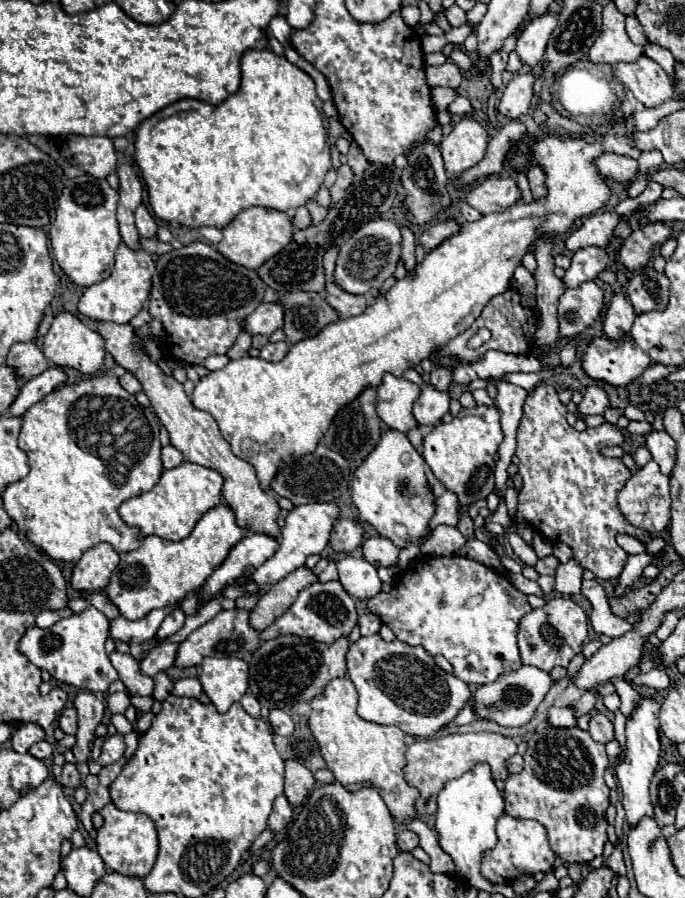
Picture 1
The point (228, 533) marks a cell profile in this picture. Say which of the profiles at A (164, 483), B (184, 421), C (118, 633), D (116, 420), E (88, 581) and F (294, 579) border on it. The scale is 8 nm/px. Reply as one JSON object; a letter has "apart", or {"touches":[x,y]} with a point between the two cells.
{"A":{"touches":[190,531]},"B":{"touches":[235,518]},"C":{"touches":[148,613]},"D":{"touches":[132,550]},"E":{"touches":[112,573]},"F":"apart"}

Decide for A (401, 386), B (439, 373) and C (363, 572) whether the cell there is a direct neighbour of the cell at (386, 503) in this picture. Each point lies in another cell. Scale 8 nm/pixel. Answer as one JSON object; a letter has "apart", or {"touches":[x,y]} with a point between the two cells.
{"A":{"touches":[398,430]},"B":"apart","C":"apart"}

